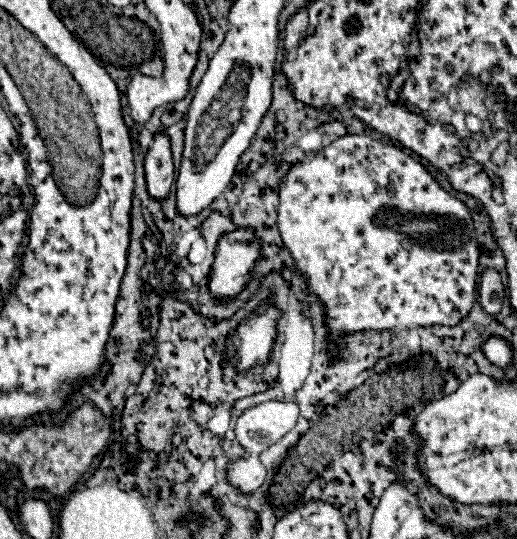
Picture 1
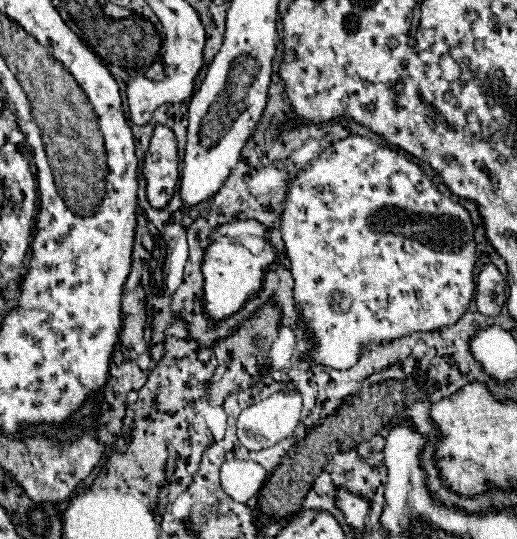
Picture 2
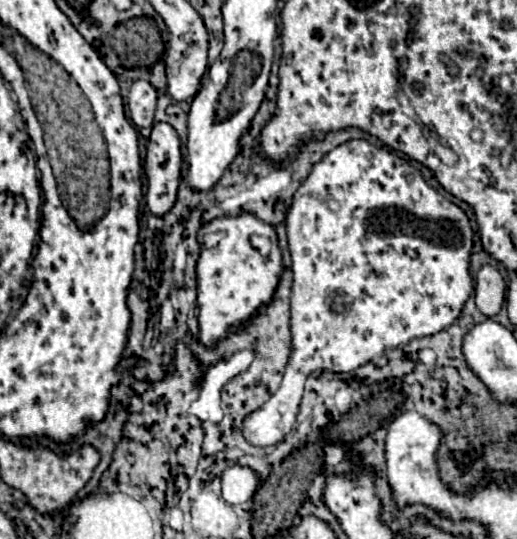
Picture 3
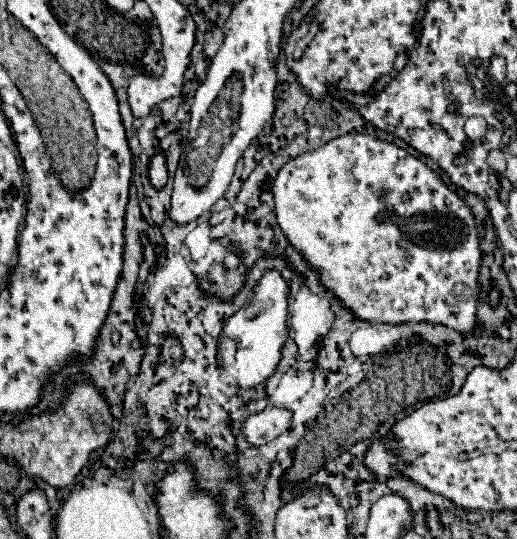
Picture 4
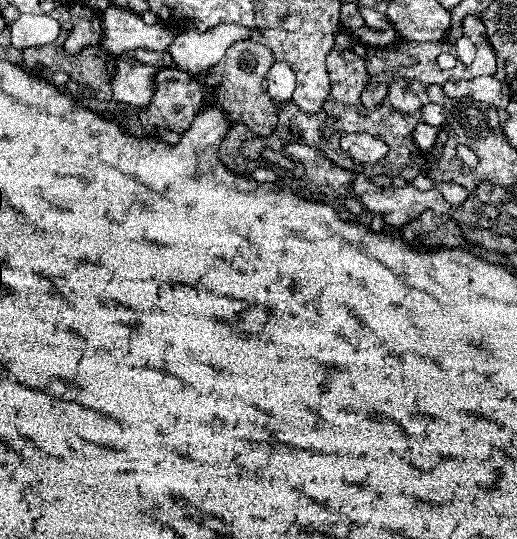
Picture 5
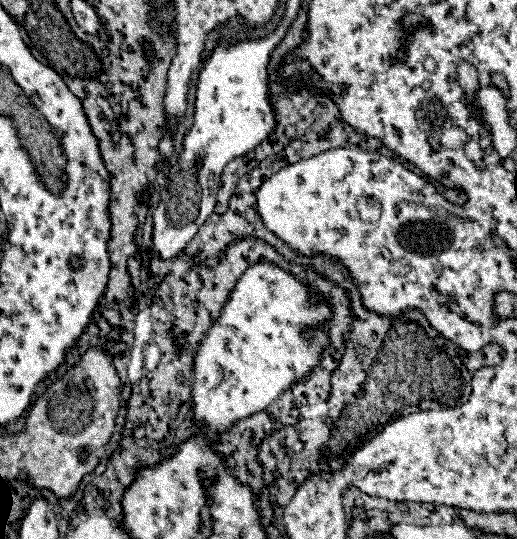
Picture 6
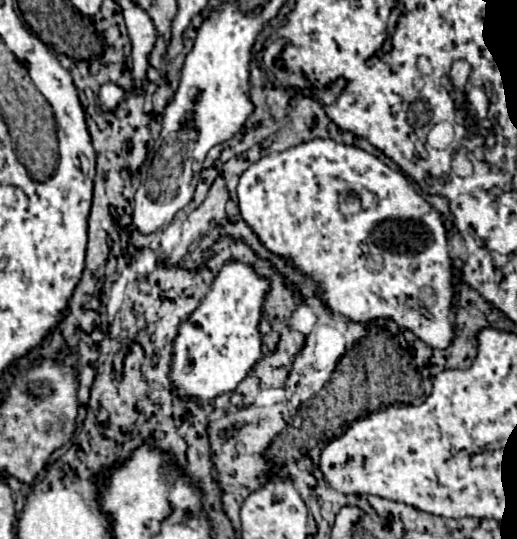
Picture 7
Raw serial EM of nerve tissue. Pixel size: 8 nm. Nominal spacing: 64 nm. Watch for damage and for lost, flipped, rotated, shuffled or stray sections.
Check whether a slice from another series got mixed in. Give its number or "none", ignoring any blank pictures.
5

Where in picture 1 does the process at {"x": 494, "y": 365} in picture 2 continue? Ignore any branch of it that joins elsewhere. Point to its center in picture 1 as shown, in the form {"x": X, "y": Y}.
{"x": 500, "y": 353}

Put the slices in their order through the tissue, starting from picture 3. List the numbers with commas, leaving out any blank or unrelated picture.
3, 2, 1, 4, 7, 6

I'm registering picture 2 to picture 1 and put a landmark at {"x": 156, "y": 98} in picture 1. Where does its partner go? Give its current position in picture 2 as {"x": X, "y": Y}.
{"x": 156, "y": 98}

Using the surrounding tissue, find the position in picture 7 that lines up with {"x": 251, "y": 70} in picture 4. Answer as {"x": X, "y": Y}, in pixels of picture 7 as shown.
{"x": 218, "y": 74}

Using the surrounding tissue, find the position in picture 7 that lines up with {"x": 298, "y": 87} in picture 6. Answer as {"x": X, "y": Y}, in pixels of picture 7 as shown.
{"x": 285, "y": 76}

